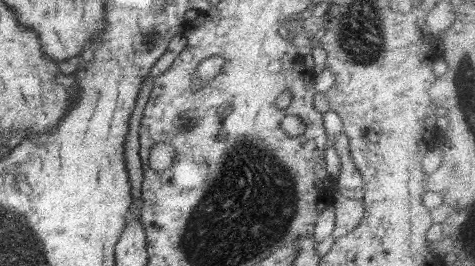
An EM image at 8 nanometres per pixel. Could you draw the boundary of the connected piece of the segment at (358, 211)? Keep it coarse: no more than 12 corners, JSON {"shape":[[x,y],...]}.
{"shape":[[334,194],[334,241],[351,233],[365,215],[360,196]]}

